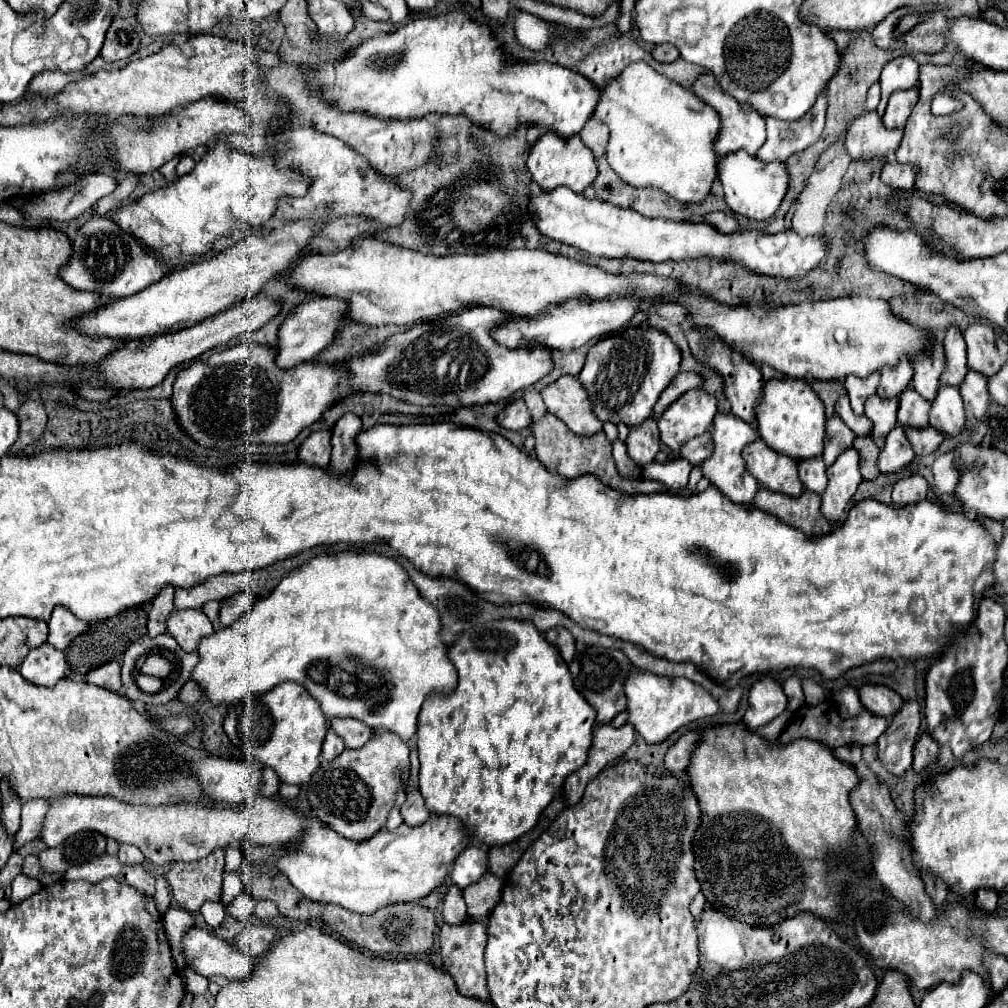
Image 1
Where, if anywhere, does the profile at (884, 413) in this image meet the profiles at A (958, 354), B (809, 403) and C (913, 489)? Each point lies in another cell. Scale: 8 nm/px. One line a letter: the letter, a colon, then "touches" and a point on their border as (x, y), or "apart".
A: apart
B: apart
C: apart

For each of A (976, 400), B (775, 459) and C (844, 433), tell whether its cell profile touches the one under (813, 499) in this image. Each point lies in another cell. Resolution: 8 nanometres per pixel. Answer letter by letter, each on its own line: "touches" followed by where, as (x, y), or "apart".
A: apart
B: touches (781, 493)
C: apart

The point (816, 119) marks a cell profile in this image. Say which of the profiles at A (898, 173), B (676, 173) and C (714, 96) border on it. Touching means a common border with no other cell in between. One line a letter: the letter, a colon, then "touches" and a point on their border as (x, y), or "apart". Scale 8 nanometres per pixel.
A: apart
B: apart
C: touches (766, 136)

